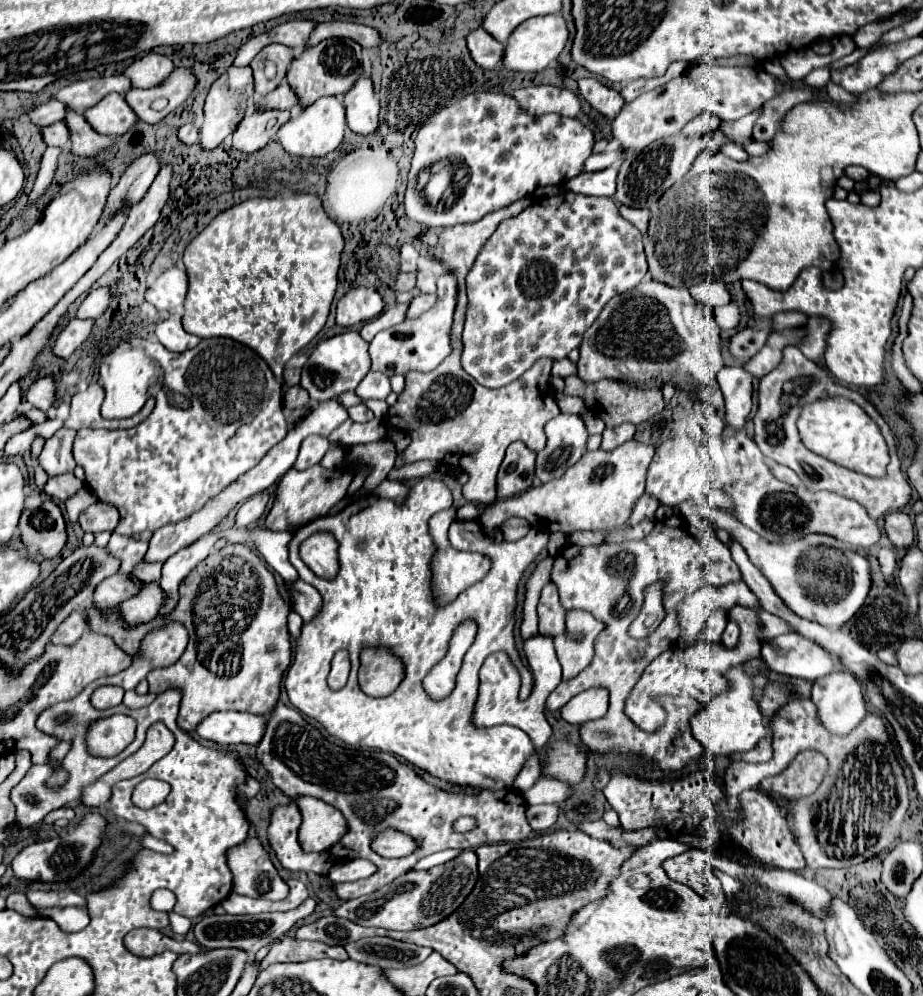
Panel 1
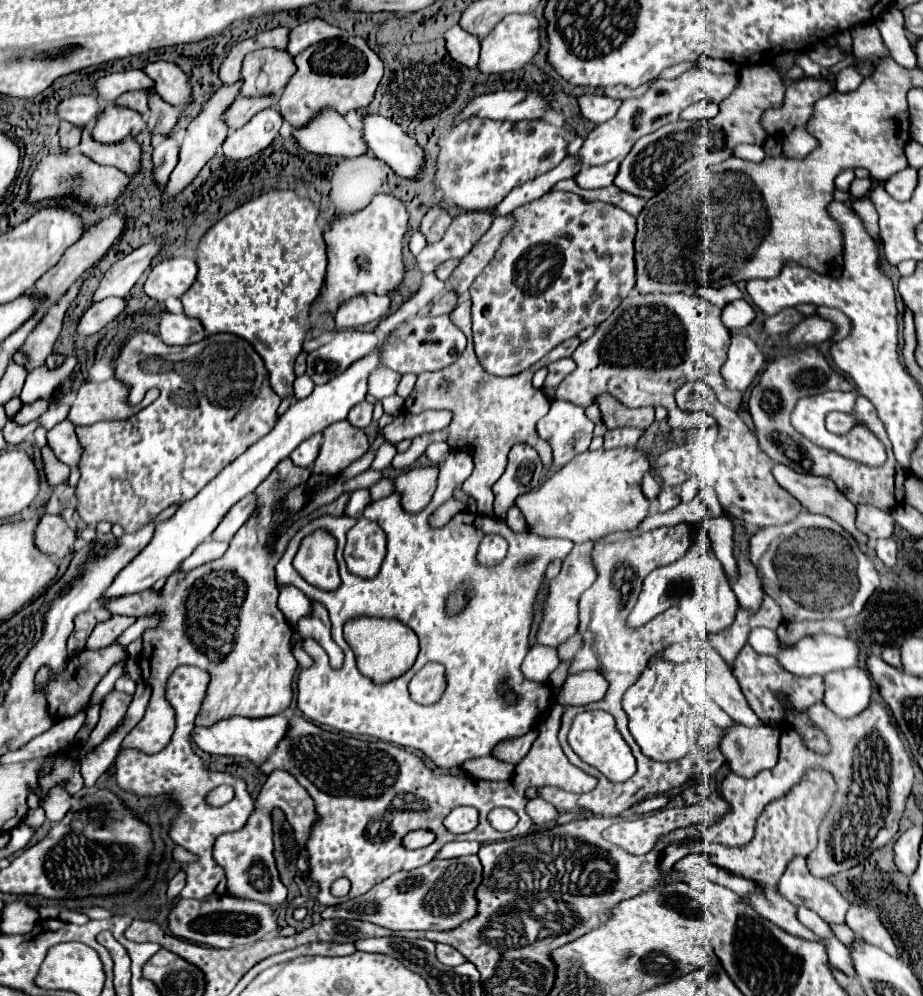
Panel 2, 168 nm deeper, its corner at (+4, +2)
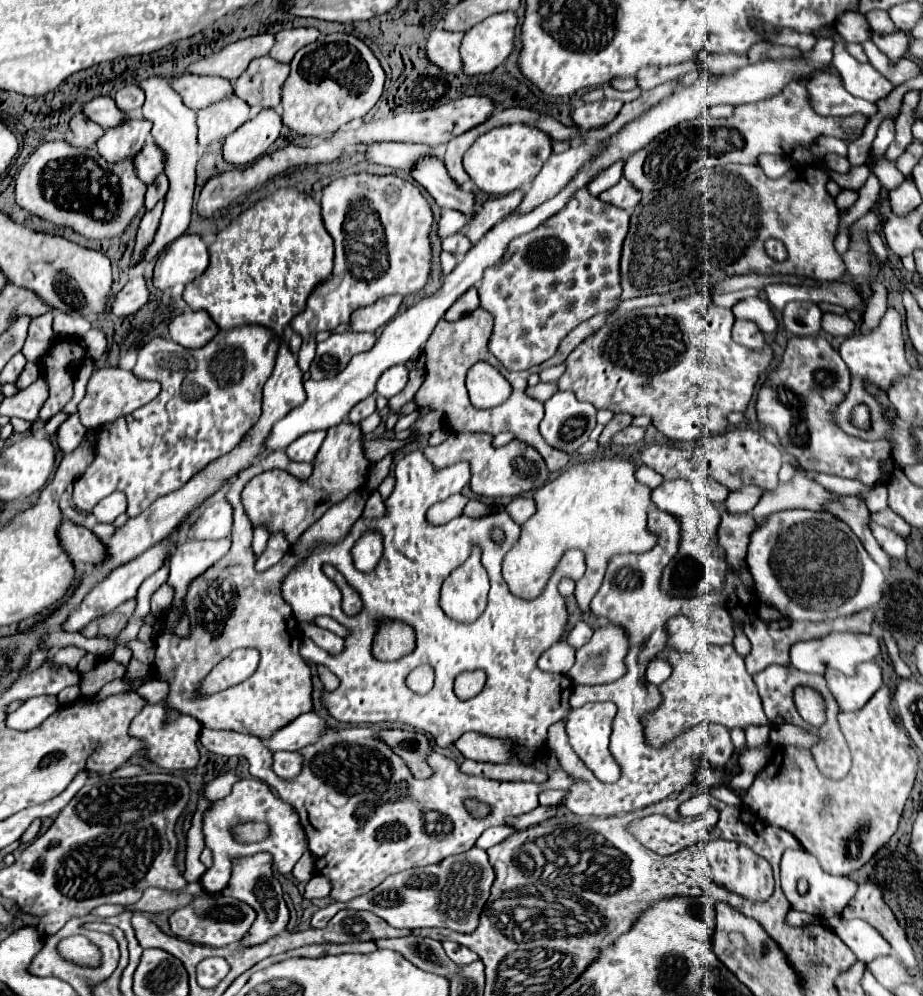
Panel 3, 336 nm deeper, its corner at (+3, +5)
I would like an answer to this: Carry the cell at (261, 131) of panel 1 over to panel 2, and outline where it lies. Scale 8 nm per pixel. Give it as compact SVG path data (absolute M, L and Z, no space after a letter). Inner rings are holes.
M266 108L256 114L246 126L236 132L230 132L224 140L224 156L230 160L244 160L260 150L268 148L270 142L278 136L282 126L282 116L274 108Z

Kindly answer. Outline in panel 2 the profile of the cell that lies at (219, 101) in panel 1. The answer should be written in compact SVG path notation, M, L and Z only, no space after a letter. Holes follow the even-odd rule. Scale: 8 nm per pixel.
M242 82L238 84L232 84L232 86L222 86L218 88L212 98L208 100L208 104L204 106L204 110L198 114L196 120L190 122L188 130L186 130L186 136L182 140L182 146L180 146L180 160L176 164L176 168L172 170L170 174L170 180L164 188L164 194L162 194L162 204L168 204L172 200L176 200L176 196L196 178L196 174L202 170L202 166L216 154L216 148L226 140L226 134L228 134L228 126L224 124L222 116L224 116L224 110L232 104L232 100L238 96L238 90L240 90Z

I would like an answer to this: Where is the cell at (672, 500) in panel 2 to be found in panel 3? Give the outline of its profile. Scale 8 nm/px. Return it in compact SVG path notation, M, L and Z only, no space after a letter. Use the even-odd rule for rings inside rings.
M683 479L663 481L657 489L651 491L651 499L661 511L671 513L681 527L679 553L661 573L661 583L659 583L661 591L665 591L669 597L693 597L693 595L719 591L725 585L725 577L727 577L725 551L717 539L717 527L721 521L719 509L709 499L697 497L689 481Z

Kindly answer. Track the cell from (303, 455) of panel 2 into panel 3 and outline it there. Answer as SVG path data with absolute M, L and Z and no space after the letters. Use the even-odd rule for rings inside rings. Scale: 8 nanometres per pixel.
M313 431L313 433L305 433L305 437L297 439L293 445L289 445L287 455L291 461L313 461L321 443L325 439L325 431Z

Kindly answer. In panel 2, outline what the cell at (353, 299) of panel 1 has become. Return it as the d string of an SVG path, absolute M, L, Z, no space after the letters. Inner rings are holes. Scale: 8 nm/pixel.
M362 294L342 304L342 308L336 312L336 328L358 328L376 320L382 320L388 316L390 310L390 296L378 296L378 294Z

